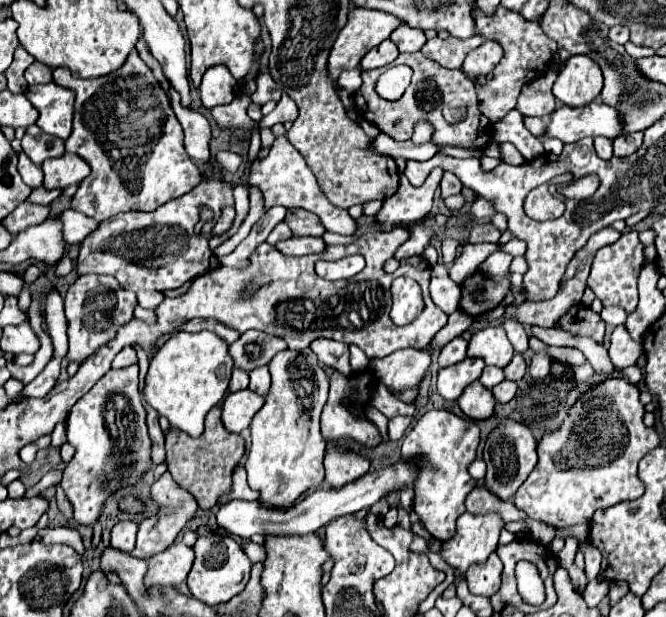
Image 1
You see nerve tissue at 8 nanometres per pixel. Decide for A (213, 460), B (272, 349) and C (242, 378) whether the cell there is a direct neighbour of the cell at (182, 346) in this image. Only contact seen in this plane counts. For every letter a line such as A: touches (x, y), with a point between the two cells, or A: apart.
A: touches (203, 423)
B: touches (231, 355)
C: touches (230, 379)

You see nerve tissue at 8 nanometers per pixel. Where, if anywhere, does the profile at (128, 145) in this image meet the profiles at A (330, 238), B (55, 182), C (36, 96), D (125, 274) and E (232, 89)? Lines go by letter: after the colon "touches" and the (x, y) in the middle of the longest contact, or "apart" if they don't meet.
A: apart
B: touches (84, 160)
C: touches (73, 105)
D: touches (153, 210)
E: apart

